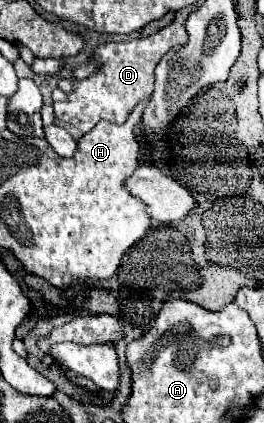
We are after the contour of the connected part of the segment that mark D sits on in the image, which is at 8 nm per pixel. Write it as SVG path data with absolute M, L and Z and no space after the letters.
M170 23L168 27L160 29L158 33L138 39L138 41L128 41L128 43L106 43L100 45L94 53L92 59L102 61L102 69L86 79L76 81L76 91L68 95L68 101L64 103L54 103L54 113L56 119L76 125L80 131L90 131L98 121L106 119L110 123L122 125L126 123L128 115L134 111L134 107L148 99L154 91L154 69L158 61L174 47L187 43L188 34L184 25L180 23Z

